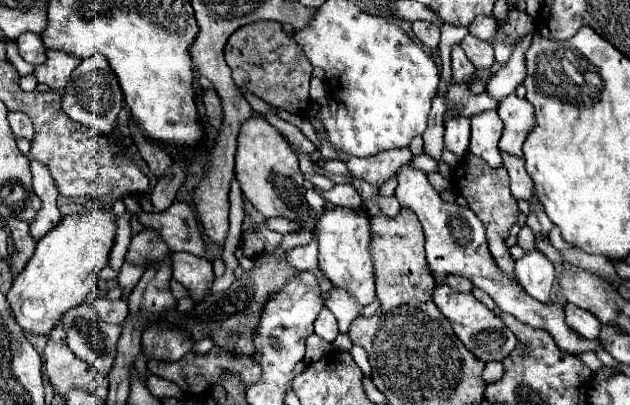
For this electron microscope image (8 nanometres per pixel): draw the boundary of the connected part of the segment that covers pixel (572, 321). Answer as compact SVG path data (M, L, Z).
M566 304L566 324L586 340L598 338L598 330L600 330L598 318L594 318L594 314L590 314L578 306Z

